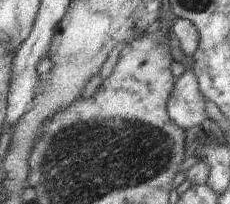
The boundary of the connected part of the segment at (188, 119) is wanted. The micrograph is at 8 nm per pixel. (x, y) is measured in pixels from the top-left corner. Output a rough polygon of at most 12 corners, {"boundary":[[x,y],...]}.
{"boundary":[[193,67],[175,81],[170,119],[187,132],[207,120]]}

